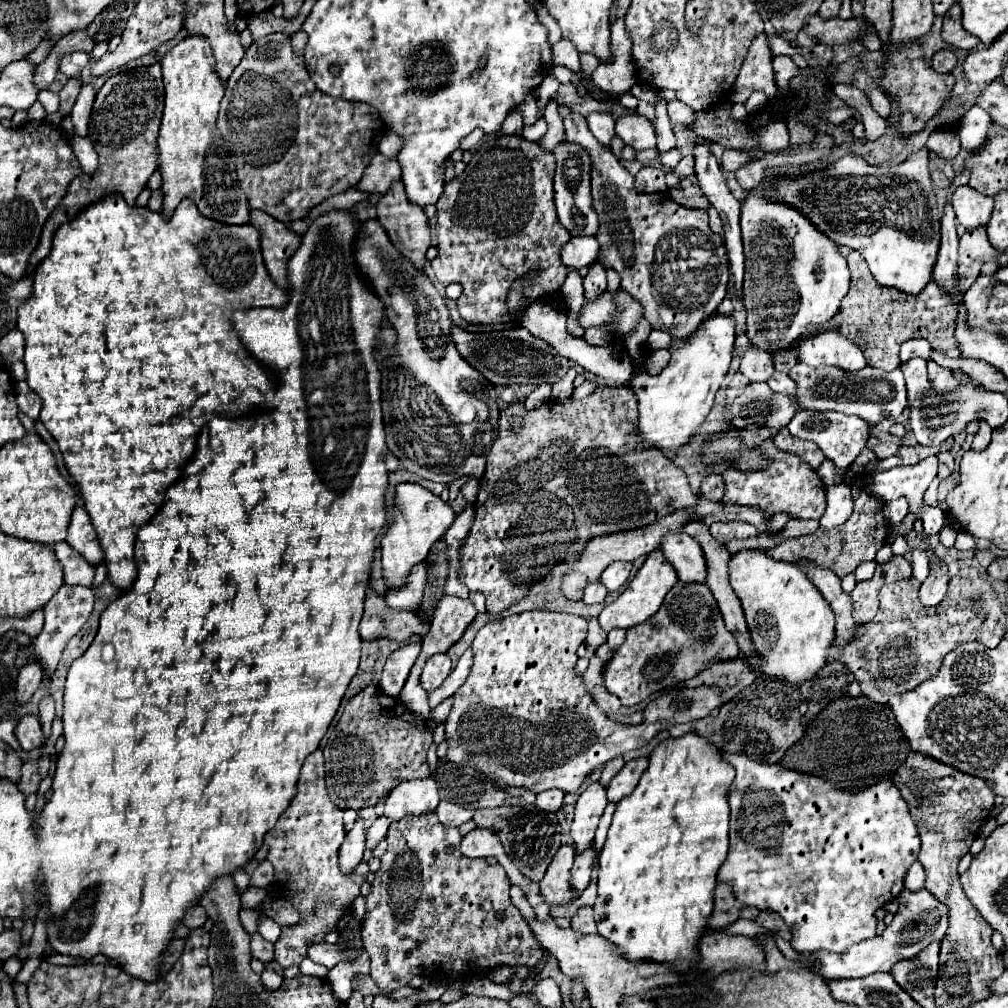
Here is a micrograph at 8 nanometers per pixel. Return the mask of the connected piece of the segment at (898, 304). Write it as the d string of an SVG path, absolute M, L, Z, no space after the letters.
M851 252L847 256L847 264L851 270L851 290L843 298L837 316L825 328L839 330L843 332L843 336L855 342L863 350L869 366L881 370L899 368L899 346L911 338L925 338L937 352L947 352L955 348L955 306L951 304L949 296L945 296L945 292L935 284L935 280L931 280L917 296L879 286L879 292L871 296L871 304L863 308L863 288L859 288L855 280L863 280L863 276L871 276L871 272L859 252Z

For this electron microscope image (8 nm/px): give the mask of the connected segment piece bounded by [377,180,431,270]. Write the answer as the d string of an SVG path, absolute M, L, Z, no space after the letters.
M397 180L397 184L391 184L389 192L379 200L379 204L377 204L377 220L381 222L383 228L387 228L387 234L391 238L391 242L415 264L417 270L423 270L423 266L427 262L425 252L431 246L429 222L427 222L425 212L407 200L401 180Z

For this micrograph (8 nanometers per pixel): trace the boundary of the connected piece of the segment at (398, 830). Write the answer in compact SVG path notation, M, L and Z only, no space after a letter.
M431 812L431 814L423 814L423 816L407 816L399 822L393 822L389 826L389 832L387 832L387 842L389 842L389 848L387 852L383 854L381 858L381 868L375 872L375 880L371 882L371 892L367 894L367 914L365 914L365 920L363 920L363 926L361 926L361 938L363 938L363 946L369 954L369 960L371 960L371 978L373 982L381 988L381 992L391 992L395 988L401 988L401 986L407 986L409 980L413 976L451 976L451 974L463 974L463 972L487 972L495 966L527 966L527 968L533 968L539 964L539 960L543 958L543 948L539 946L539 942L533 938L527 922L523 922L523 916L521 912L511 904L509 900L509 888L511 884L507 882L507 874L503 870L501 864L487 864L484 858L467 858L459 852L459 844L461 844L461 832L459 828L449 828L449 826L443 826L439 820L437 820L437 814Z

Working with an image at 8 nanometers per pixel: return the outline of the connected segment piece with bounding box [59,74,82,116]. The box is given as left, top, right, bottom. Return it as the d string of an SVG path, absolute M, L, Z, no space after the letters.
M80 74L70 78L61 90L61 108L59 112L65 116L71 112L73 104L75 104L78 93L81 89Z

